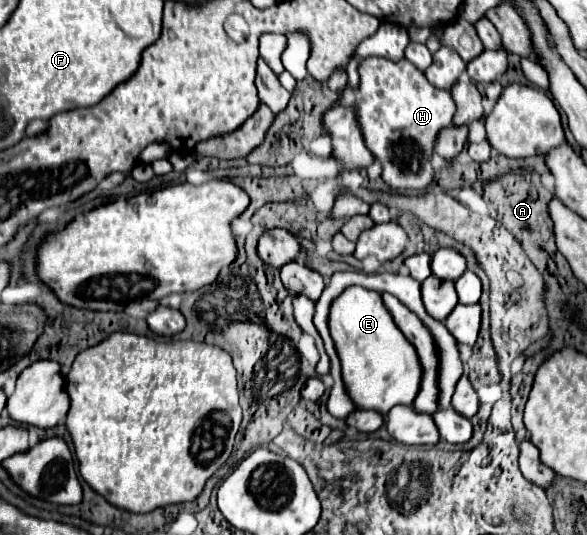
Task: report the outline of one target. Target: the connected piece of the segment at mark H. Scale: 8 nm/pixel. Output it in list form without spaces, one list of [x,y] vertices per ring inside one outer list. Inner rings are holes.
[[[366,57],[360,65],[360,87],[346,87],[336,105],[354,105],[358,109],[358,121],[366,147],[382,163],[382,179],[390,185],[390,189],[424,189],[432,181],[432,145],[438,131],[452,123],[456,109],[450,91],[430,85],[424,73],[408,59],[390,61],[382,57]],[[394,143],[412,147],[394,147]]]

